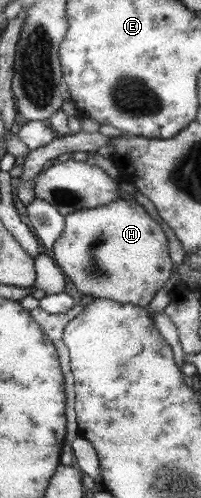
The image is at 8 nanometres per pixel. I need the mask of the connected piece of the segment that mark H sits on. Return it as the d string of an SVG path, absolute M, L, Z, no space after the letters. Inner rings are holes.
M124 199L108 202L104 206L92 209L80 209L64 216L64 230L51 248L54 256L54 268L60 269L64 276L81 292L85 300L106 298L121 304L132 304L146 308L152 296L156 294L170 278L172 261L168 257L167 238L156 220L150 218L138 203Z

